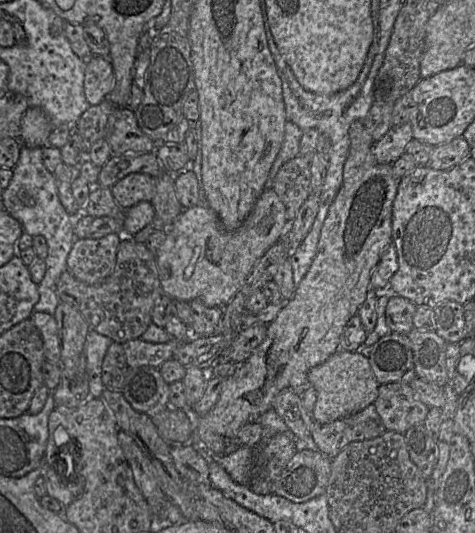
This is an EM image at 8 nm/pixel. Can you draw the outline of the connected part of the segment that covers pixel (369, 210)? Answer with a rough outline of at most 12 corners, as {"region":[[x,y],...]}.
{"region":[[362,120],[316,254],[190,444],[235,439],[340,349],[398,183]]}

